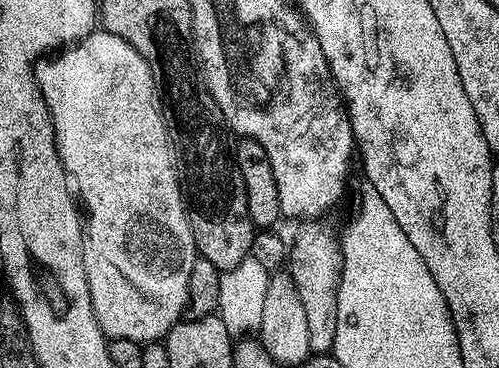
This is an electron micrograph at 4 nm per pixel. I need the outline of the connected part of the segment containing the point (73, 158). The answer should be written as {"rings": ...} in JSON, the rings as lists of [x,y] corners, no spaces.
{"rings":[[[105,32],[92,33],[87,38],[59,49],[53,56],[43,56],[34,63],[33,67],[34,81],[38,83],[38,91],[46,101],[46,107],[54,125],[54,138],[58,142],[58,154],[62,158],[62,166],[72,179],[77,197],[84,207],[82,235],[84,272],[88,280],[88,292],[92,296],[94,315],[102,333],[107,339],[123,338],[143,344],[165,339],[166,333],[183,317],[188,300],[188,276],[192,272],[192,264],[200,255],[194,243],[192,228],[186,215],[186,205],[182,199],[182,184],[178,177],[178,156],[174,153],[174,141],[171,140],[166,127],[166,116],[162,112],[162,96],[158,92],[158,83],[155,82],[144,56],[140,56],[140,52],[132,48],[132,44],[120,40],[120,36]]]}

